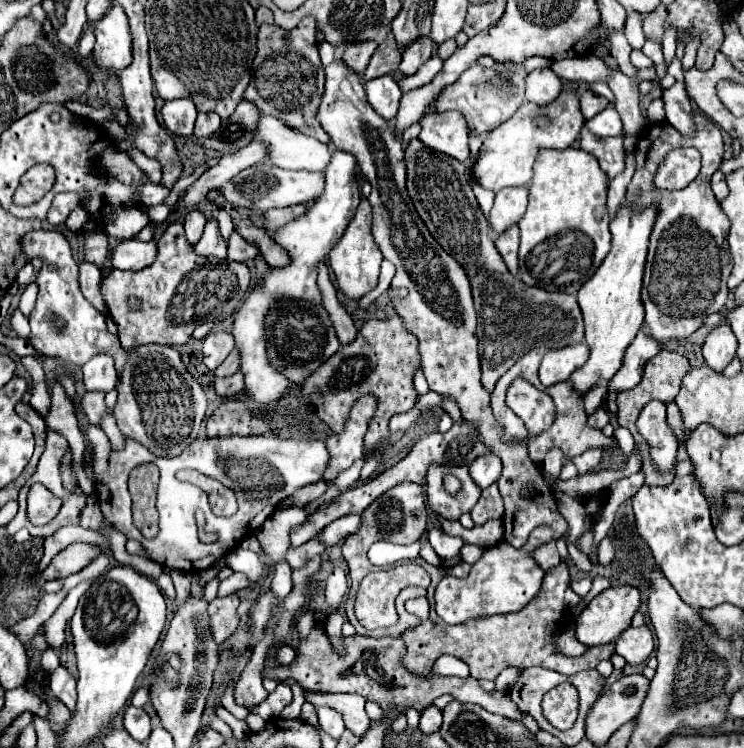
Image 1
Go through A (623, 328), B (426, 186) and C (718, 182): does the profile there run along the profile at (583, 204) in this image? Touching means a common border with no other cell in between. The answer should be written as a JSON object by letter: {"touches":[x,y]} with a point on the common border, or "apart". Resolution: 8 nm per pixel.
{"A":{"touches":[602,260]},"B":{"touches":[543,288]},"C":"apart"}

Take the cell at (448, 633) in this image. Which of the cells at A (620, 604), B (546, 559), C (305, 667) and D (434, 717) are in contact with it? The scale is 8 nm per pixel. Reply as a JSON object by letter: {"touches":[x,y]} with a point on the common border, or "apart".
{"A":{"touches":[601,644]},"B":{"touches":[554,567]},"C":{"touches":[404,665]},"D":"apart"}

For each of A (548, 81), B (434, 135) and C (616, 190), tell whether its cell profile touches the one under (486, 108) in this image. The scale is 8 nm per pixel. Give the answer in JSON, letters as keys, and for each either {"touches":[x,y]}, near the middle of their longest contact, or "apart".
{"A":{"touches":[524,86]},"B":{"touches":[459,112]},"C":"apart"}

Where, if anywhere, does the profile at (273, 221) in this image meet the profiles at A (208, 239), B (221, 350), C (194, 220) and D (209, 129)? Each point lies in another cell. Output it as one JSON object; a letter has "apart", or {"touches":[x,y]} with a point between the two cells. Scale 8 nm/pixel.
{"A":"apart","B":"apart","C":"apart","D":"apart"}

